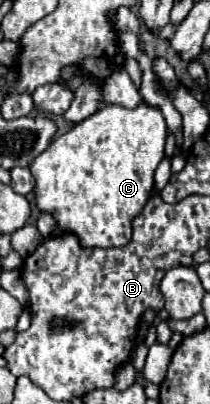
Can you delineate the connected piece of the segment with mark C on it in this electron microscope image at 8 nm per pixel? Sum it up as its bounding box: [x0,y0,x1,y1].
[31,104,167,246]

